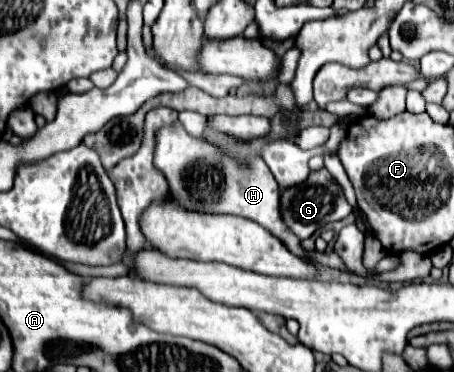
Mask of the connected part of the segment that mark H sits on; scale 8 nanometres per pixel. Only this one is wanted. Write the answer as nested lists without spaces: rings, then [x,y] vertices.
[[[178,121],[172,127],[160,129],[156,141],[158,141],[154,153],[156,167],[164,171],[172,199],[178,201],[184,209],[202,213],[230,213],[252,219],[260,223],[264,229],[268,229],[272,235],[276,235],[294,255],[298,257],[308,255],[300,247],[298,237],[282,221],[280,187],[276,185],[276,179],[272,177],[264,159],[256,157],[254,163],[242,167],[236,161],[222,155],[218,147],[210,145],[202,137],[200,139],[190,137]]]

